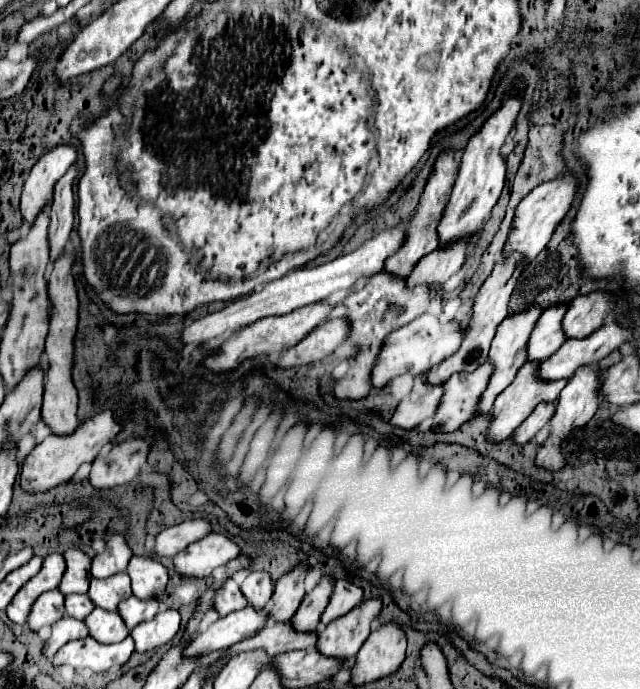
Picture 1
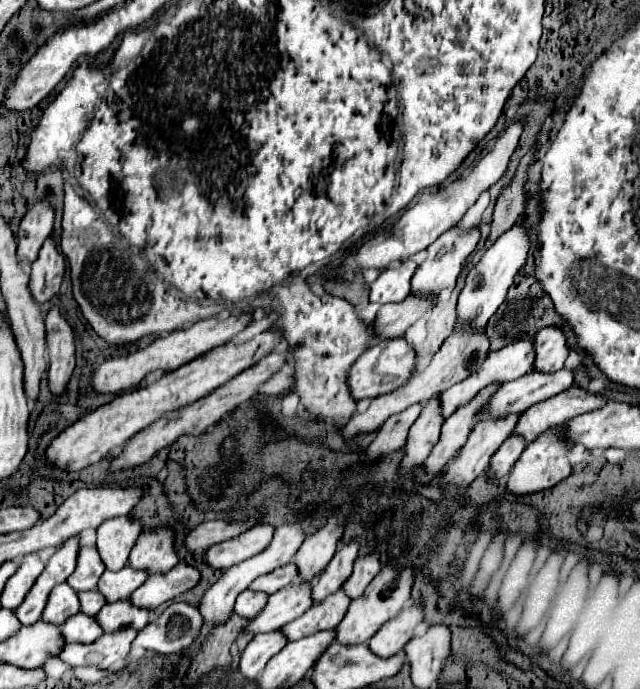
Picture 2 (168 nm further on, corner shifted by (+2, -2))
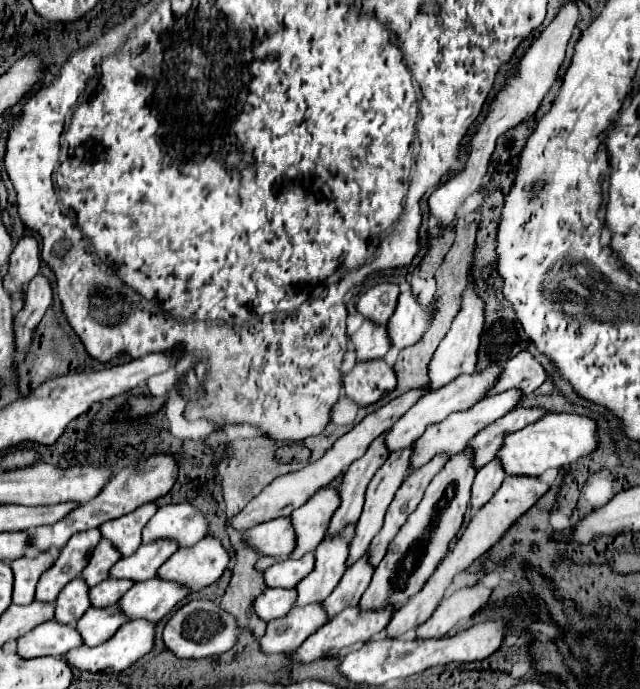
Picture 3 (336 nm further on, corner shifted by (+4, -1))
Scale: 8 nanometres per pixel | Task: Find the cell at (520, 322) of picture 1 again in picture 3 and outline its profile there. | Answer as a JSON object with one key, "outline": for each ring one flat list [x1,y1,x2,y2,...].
{"outline":[[449,453,435,455,423,467,413,469,409,473,409,477,403,481,401,489,395,493,395,499,391,501,391,505,387,509,385,523,383,523,381,531,373,537,373,541,369,545,369,565,371,567,377,567,381,563,381,559,385,557,385,551,387,551,389,543,395,539,395,535,403,527,405,519,415,511,417,503,423,499,423,493,425,493,427,485,441,471,441,467,447,463,449,457,451,457]]}

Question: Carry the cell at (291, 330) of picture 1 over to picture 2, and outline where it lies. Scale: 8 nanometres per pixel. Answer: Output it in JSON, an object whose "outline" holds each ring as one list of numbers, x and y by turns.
{"outline":[[267,330,267,332,251,338,249,342,239,344,239,346,235,346,235,344,223,344,223,346,217,346,211,352,207,352,207,354,203,354,203,356,199,356,199,358,183,364,183,366,179,366,177,370,165,374,161,380,157,380,157,382,153,382,153,384,149,384,145,388,119,394,109,404,99,406,97,410,89,412,87,416,83,416,75,424,71,424,65,432,61,432,49,444,49,448,47,448,47,460,53,462,57,468,69,470,69,472,87,468,91,464,97,464,109,452,119,450,137,432,141,432,143,428,147,428,149,424,153,424,155,420,159,420,165,412,173,412,173,410,179,410,179,408,183,408,187,404,197,402,199,398,207,396,215,388,219,388,221,384,229,382,233,376,237,376,245,368,249,368,255,362,259,362,281,340,283,340,281,338,281,332]]}

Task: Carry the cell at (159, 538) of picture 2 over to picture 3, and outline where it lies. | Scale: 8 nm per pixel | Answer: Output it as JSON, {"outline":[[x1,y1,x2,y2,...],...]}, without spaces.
{"outline":[[187,503,159,507,143,529,143,543,159,539,175,541,177,547,191,547,207,533,205,517]]}

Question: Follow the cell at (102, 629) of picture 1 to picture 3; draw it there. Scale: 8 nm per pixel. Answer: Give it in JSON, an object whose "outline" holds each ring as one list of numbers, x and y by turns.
{"outline":[[149,579,143,583,135,583,121,597,117,605,127,619,145,619,145,621,157,623,189,593,191,593,189,589,177,583]]}

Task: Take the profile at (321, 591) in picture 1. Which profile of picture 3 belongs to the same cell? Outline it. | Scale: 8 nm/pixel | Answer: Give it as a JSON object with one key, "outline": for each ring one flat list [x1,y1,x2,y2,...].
{"outline":[[409,445,409,447,401,449,401,451,393,451,393,453,389,455,389,459,385,461,385,465,383,465,383,467,377,471,377,475,371,479,371,483,369,483,369,487,367,487,367,495,365,495,365,507,363,507,363,513,361,513,361,517,359,517,359,521,357,521,357,527,355,527,355,537,353,537,351,543,349,543,347,567,351,567,357,559,361,559,361,557,367,553,371,539,373,539,373,537,379,533,379,529,383,527,385,511,387,511,389,503,393,501,395,491,401,487,403,479,409,475,409,473,407,473,407,471,409,471,409,463,411,463,411,457,409,457,409,455,413,455,413,445]]}

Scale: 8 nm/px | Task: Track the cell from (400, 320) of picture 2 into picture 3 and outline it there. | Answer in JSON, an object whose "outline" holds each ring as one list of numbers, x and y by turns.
{"outline":[[365,319,361,329,351,337,351,343,357,351,357,361,379,359,391,349,387,325,379,325,369,319]]}

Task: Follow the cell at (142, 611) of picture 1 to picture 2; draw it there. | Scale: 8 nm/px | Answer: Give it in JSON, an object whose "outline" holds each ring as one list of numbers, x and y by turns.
{"outline":[[179,562,175,568,163,574,151,574,143,586,131,594,131,602,139,608,155,610,159,604,181,596,197,586,201,572,187,562]]}

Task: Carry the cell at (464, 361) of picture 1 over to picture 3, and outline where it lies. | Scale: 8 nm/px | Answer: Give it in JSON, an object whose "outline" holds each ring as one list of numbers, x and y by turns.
{"outline":[[425,385,425,387,417,387,417,389,411,389,411,391,405,391,403,395,395,397,395,399,389,401,389,403,385,403,385,405,379,407,377,411,369,413,369,415,367,415,363,421,359,421,351,431,347,431,345,435,341,435,341,437,333,443,333,447,331,447,319,461,309,463,307,467,303,467,303,469,299,469,299,471,295,471,295,473,287,473,287,475,281,475,281,477,273,479,255,499,251,499,251,501,247,503,247,507,245,507,241,513,233,515,233,519,229,521,229,527,237,529,237,531,245,531,245,529,249,529,249,527,255,527,257,523,265,523,265,521,271,521,271,519,275,519,275,517,289,515,295,507,301,507,311,495,315,495,321,487,325,487,327,483,331,483,339,473,345,473,347,467,349,467,353,461,357,461,359,457,363,457,365,451,367,451,367,447,371,445,371,441,373,441,375,437,379,437,383,431,391,429,393,423,395,423,409,407,413,407,413,403,417,403,429,389,431,389,431,387]]}

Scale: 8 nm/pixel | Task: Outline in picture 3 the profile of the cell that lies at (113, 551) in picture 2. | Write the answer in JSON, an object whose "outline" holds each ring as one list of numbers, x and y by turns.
{"outline":[[145,503,129,515,105,521,99,527,101,537,107,539,109,543,113,543,113,547,121,553,121,557,133,555,137,551,137,547,141,545,141,529,155,515,155,511,157,511,157,507,153,503]]}

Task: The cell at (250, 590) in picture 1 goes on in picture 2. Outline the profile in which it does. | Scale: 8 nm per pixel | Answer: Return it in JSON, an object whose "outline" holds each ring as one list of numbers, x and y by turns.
{"outline":[[291,562,291,564,287,564,287,566,277,568,275,572,269,572,269,574,265,574,265,576,259,576,257,580,251,582,249,588,255,590,255,592,275,594,277,590,289,586,295,578,297,578,297,568,295,568,295,564]]}

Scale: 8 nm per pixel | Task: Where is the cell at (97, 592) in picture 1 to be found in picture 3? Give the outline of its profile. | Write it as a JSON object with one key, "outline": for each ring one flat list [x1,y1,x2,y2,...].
{"outline":[[157,541,141,545,133,555,119,559,111,571,109,577,113,579,131,579,131,581,147,581,157,575,157,569,177,551,175,543,169,541]]}

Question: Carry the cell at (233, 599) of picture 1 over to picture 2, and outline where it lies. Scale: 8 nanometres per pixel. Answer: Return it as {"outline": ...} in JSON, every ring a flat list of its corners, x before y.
{"outline":[[245,590,239,594,239,598,235,602,235,612,243,618,255,618,263,610,263,604,267,604,267,596,269,594,265,594,265,592]]}

